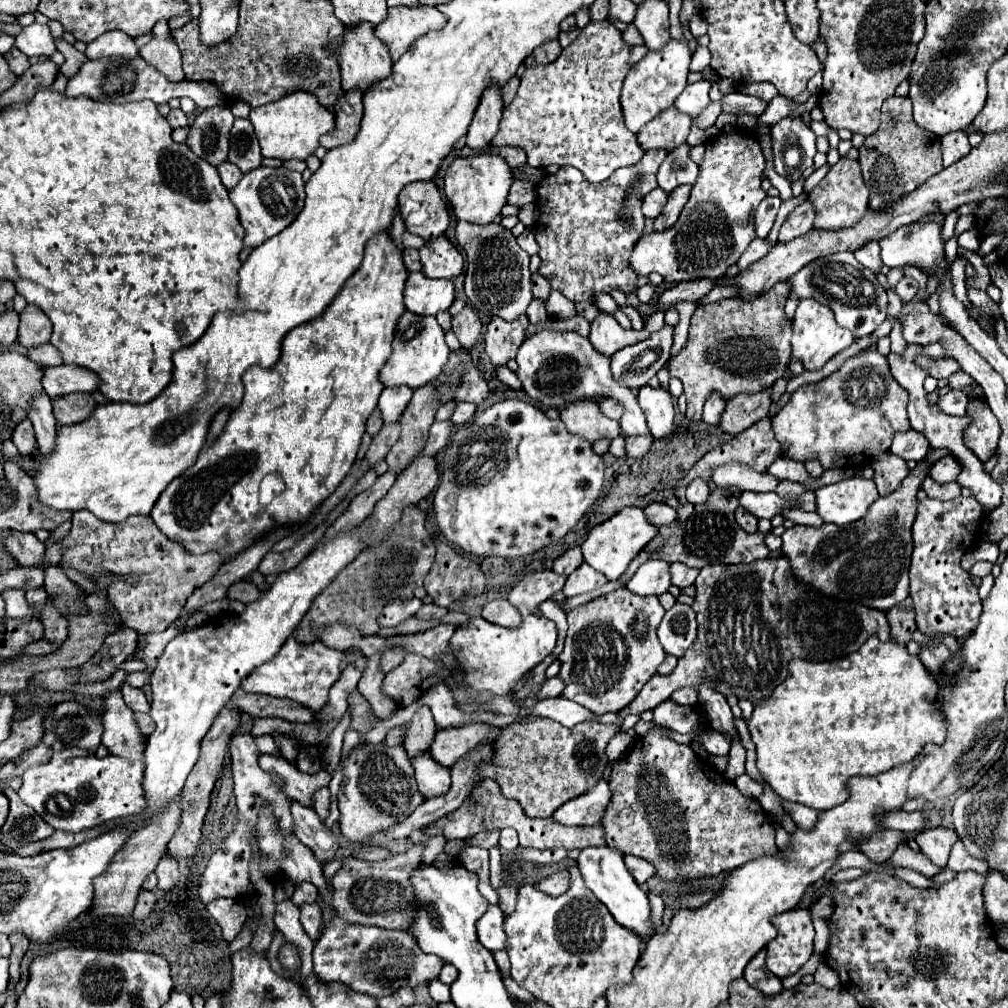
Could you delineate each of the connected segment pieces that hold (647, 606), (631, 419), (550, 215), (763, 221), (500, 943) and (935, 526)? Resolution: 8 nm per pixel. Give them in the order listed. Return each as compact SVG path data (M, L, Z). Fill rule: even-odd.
M622 587L614 593L600 595L600 597L584 603L584 605L572 609L568 613L568 625L570 627L568 627L564 651L558 655L558 659L562 663L562 669L558 675L566 681L566 689L562 695L568 697L570 701L580 703L582 707L590 709L596 715L602 715L608 711L616 713L616 711L624 709L638 695L638 691L644 687L644 683L656 675L658 665L666 657L666 653L664 653L664 649L656 637L656 627L662 621L662 617L664 617L664 607L660 605L658 597L654 597L654 595L640 597L626 587ZM638 615L646 615L646 633L644 635L640 635L636 631Z
M540 331L528 337L516 355L518 371L516 375L522 381L522 389L536 401L546 407L562 409L562 405L574 403L578 399L596 399L596 397L612 397L624 407L620 425L626 437L630 435L646 435L648 425L644 413L636 401L632 389L626 389L610 371L610 355L598 353L586 337L580 337L572 331Z
M664 149L646 151L636 165L616 169L602 183L588 183L586 177L574 167L560 167L558 173L546 175L538 183L536 191L540 217L534 231L536 241L540 245L538 255L542 259L542 267L538 273L550 281L552 289L558 289L570 301L590 301L598 291L610 293L612 289L620 289L624 293L630 293L636 289L638 279L632 273L632 269L626 269L626 265L630 249L642 237L644 231L644 215L640 211L642 199L656 187L656 171L664 157L666 157Z
M766 197L766 199L758 205L758 209L756 209L756 213L754 213L754 223L756 223L756 235L758 235L758 237L766 237L766 235L770 233L780 203L782 203L780 197Z
M490 905L488 911L480 917L480 921L476 923L476 931L478 931L478 939L480 943L490 949L490 951L498 951L498 949L506 949L504 941L506 935L502 931L502 909L498 909L496 905Z
M956 497L950 501L938 501L938 499L922 499L918 501L918 513L912 525L912 539L914 539L914 553L910 563L910 597L914 601L916 611L916 623L918 631L924 635L932 633L948 633L954 637L968 637L980 621L982 601L978 597L978 587L970 581L970 573L966 573L960 567L960 559L964 555L964 547L972 547L974 539L978 539L978 533L982 531L980 523L984 521L986 511L974 497Z

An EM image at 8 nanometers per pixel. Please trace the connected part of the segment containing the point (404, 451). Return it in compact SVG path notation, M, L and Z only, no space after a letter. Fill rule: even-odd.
M426 385L422 389L416 389L410 405L400 417L400 425L402 425L400 439L386 455L388 471L400 475L424 451L434 415L436 415L436 407L434 407L432 387Z

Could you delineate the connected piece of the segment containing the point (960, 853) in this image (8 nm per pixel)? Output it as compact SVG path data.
M958 839L950 851L950 859L948 859L948 867L952 871L966 871L966 869L974 869L982 875L986 875L990 871L990 867L986 865L986 861L978 861L978 857L970 857L970 853L966 853L966 847L962 845L962 841Z

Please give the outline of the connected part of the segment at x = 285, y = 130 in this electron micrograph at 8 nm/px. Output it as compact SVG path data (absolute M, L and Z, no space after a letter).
M294 91L278 101L260 105L250 111L248 119L254 125L254 133L258 137L262 155L276 157L280 161L288 161L288 159L304 161L318 147L318 139L334 131L334 113L322 107L318 99L306 91Z

